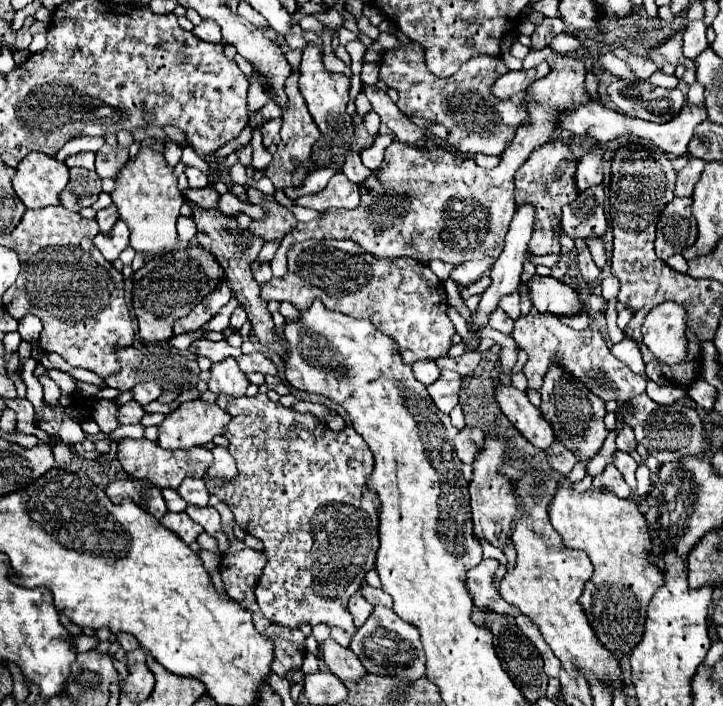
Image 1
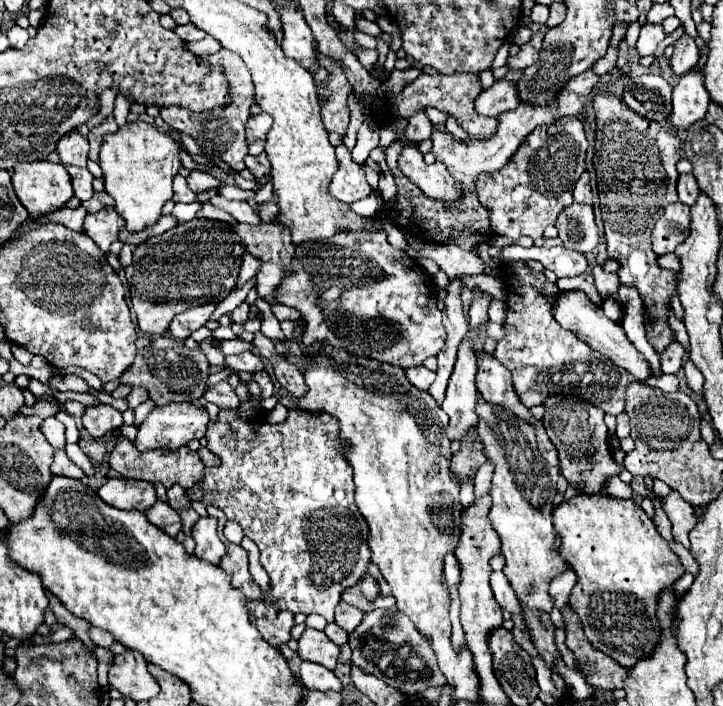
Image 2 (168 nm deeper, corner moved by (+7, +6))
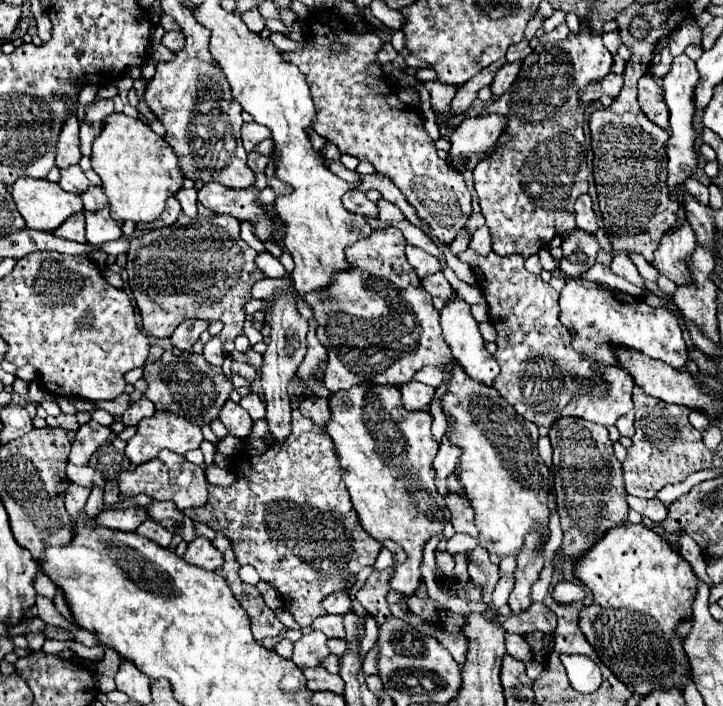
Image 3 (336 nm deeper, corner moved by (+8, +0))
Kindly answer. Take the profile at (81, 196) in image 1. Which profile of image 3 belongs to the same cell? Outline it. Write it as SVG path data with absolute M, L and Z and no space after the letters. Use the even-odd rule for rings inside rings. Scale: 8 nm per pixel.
M73 165L73 167L67 167L67 169L61 169L61 179L59 179L59 185L63 191L69 191L69 193L81 193L89 187L89 179L85 177L85 173L81 171L79 165Z

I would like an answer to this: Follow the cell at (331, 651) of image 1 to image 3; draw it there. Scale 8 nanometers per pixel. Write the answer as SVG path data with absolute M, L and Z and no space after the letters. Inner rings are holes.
M311 631L309 635L303 635L297 643L293 643L293 657L291 657L291 661L299 669L317 667L327 655L329 655L327 637L321 631Z

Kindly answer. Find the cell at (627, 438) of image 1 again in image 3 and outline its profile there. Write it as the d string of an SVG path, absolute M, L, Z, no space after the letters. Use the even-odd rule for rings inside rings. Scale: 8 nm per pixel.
M629 411L629 413L625 413L623 417L617 419L615 427L619 429L621 435L625 435L625 437L633 437L633 435L635 435L635 425L633 425L633 421L635 421L635 411Z

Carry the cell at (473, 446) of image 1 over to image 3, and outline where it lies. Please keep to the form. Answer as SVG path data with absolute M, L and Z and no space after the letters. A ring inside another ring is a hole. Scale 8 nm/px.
M449 493L449 499L445 499L447 509L451 513L451 525L457 533L467 533L471 537L479 537L479 529L473 521L473 507L465 503L457 493Z

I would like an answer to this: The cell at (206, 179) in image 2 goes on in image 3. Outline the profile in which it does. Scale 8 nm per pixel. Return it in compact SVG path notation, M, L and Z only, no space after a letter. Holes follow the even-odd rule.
M205 183L197 193L197 199L217 215L231 215L241 223L253 225L253 235L259 241L273 241L277 233L277 217L271 209L265 209L257 199L259 191L233 191L221 187L221 183Z

